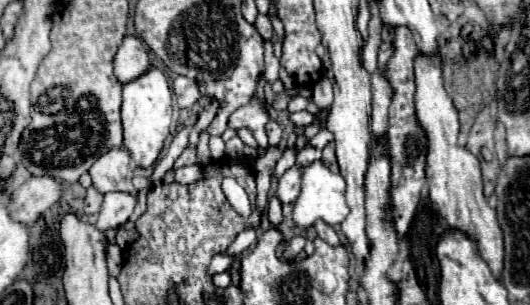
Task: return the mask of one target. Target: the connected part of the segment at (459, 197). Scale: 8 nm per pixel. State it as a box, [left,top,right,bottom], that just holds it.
[415,50,503,278]

